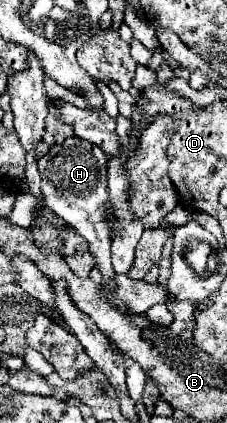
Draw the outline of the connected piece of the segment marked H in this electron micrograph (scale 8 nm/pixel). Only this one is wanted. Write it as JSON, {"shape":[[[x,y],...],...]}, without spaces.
{"shape":[[[66,138],[62,144],[52,146],[50,152],[38,160],[38,170],[42,174],[44,204],[64,218],[90,244],[90,252],[104,280],[114,282],[116,272],[110,262],[110,226],[104,220],[104,204],[108,200],[106,162],[106,152],[96,144],[90,144],[82,138]]]}

